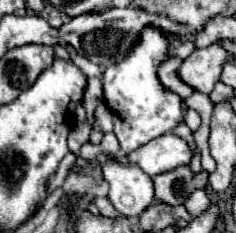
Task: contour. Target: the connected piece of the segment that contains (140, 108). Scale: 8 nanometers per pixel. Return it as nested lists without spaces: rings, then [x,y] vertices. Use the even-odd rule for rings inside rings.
[[[145,27],[135,41],[135,47],[125,55],[121,63],[109,65],[103,71],[103,103],[113,115],[113,133],[119,139],[121,151],[127,155],[159,135],[173,133],[173,129],[185,121],[183,99],[169,91],[157,77],[161,63],[169,59],[169,49],[179,43],[181,37],[169,35],[159,27]]]

